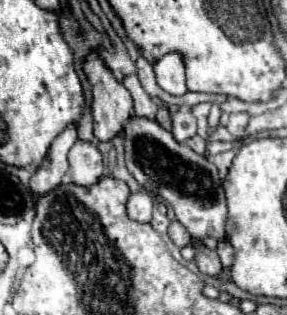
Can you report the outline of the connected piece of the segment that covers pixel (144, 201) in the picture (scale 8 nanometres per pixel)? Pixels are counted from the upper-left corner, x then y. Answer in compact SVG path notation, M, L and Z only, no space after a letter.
M136 192L130 194L128 202L126 202L126 210L128 210L128 218L136 220L136 222L150 222L152 220L152 202L154 198L148 192Z

